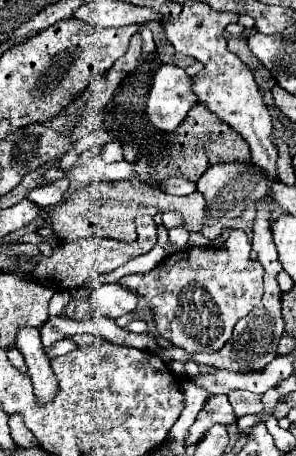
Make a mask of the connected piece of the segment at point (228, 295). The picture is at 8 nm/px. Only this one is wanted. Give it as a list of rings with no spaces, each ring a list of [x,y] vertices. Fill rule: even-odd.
[[[232,229],[230,245],[226,247],[193,247],[178,251],[166,257],[160,265],[156,265],[148,273],[136,273],[132,277],[118,279],[118,285],[130,291],[138,291],[138,295],[146,299],[154,315],[154,325],[158,335],[170,341],[174,347],[180,347],[186,353],[214,353],[226,345],[234,325],[242,317],[246,317],[262,299],[264,269],[258,261],[250,259],[250,251],[252,247],[246,233],[242,229]]]

